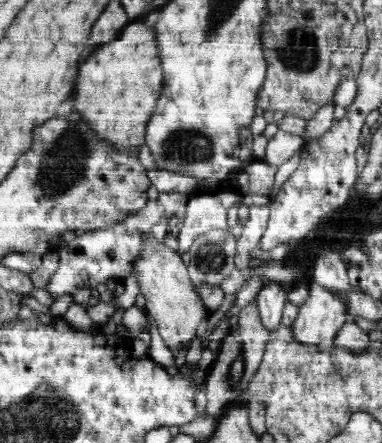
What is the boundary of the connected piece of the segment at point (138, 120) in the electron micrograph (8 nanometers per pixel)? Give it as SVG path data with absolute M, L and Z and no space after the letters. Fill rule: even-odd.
M145 16L130 21L121 31L118 38L100 46L100 49L80 64L75 93L78 95L77 110L89 119L89 124L97 128L97 132L120 145L138 145L147 142L148 128L160 98L164 91L164 59L160 49L160 31L156 25L150 26Z

